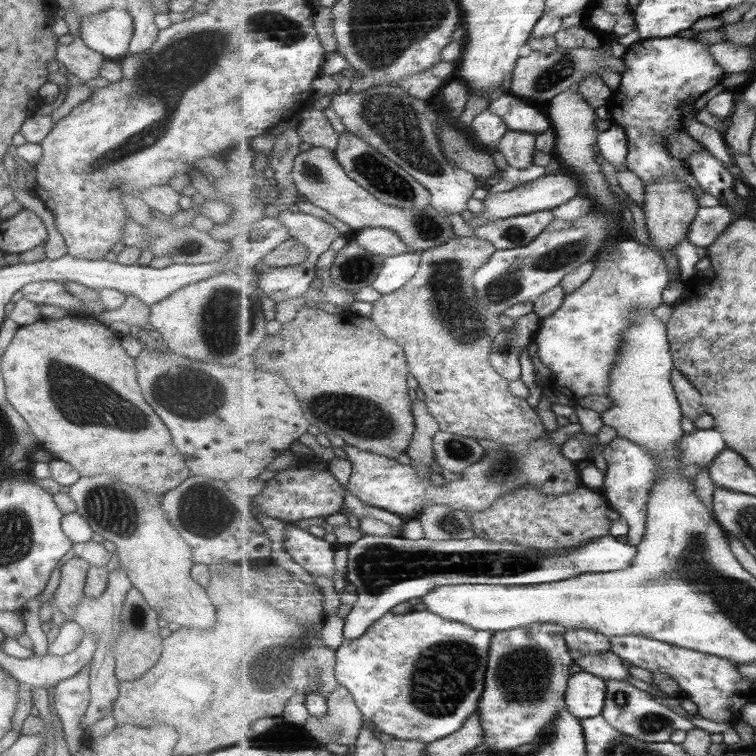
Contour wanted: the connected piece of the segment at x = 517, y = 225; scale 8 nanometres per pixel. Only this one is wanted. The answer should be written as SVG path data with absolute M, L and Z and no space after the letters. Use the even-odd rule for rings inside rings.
M554 209L495 219L472 229L473 235L489 240L496 249L510 249L533 242L553 222Z

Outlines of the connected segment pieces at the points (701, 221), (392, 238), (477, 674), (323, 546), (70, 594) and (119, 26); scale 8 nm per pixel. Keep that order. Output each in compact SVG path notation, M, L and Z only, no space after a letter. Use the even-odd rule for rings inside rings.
M725 204L711 208L700 207L698 215L689 227L688 239L695 246L707 248L735 219Z
M364 228L354 232L352 238L373 254L385 258L413 251L395 231L388 228Z
M427 609L398 615L387 613L362 638L345 640L337 648L336 676L355 697L364 720L370 720L395 739L432 743L455 734L478 710L485 690L493 639L494 632L445 620Z
M287 523L284 532L285 550L294 562L313 576L330 576L335 574L335 545L322 537L313 536L308 530L301 530L293 523Z
M74 556L60 567L59 583L54 592L54 604L64 614L65 620L70 620L72 608L84 594L84 580L90 564Z
M109 7L100 13L81 17L78 25L79 37L91 51L111 60L128 54L133 25L132 16L126 10Z

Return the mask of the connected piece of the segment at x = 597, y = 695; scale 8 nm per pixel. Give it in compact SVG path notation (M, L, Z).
M578 671L571 675L566 692L567 710L581 719L603 714L607 700L607 685L603 677Z

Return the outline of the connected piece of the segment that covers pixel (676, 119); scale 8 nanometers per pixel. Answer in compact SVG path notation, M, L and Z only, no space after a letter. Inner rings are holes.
M649 38L639 40L629 47L629 53L623 56L626 62L626 71L621 76L621 83L615 90L614 100L609 104L612 114L611 123L625 127L629 137L629 150L626 166L637 173L645 184L659 182L659 179L669 175L679 175L683 182L687 182L694 189L698 198L701 193L705 193L697 179L693 177L690 170L686 167L686 161L673 158L664 147L664 140L673 133L683 130L681 123L681 102L691 102L711 90L713 86L722 84L726 76L726 70L715 60L712 52L709 51L708 44L698 42L694 39L679 38Z

